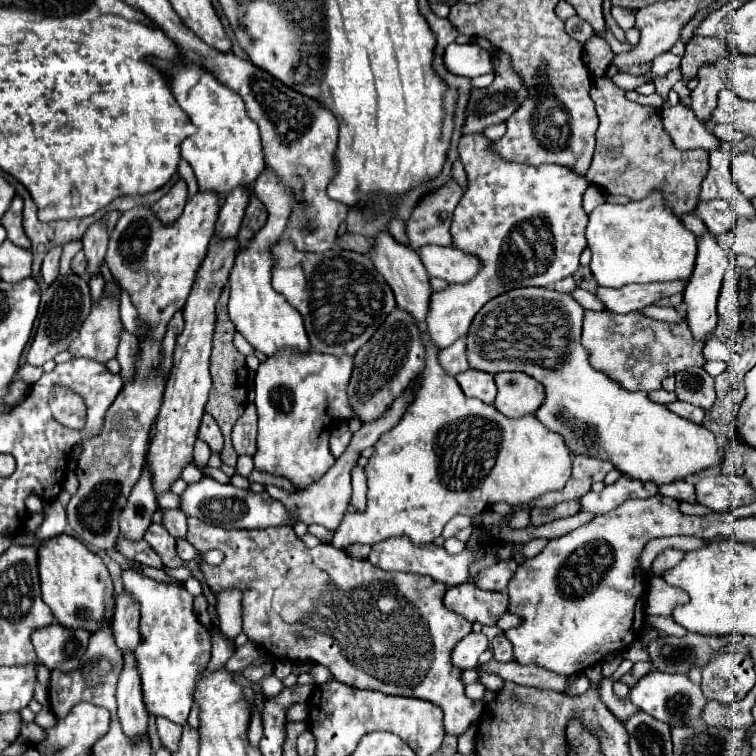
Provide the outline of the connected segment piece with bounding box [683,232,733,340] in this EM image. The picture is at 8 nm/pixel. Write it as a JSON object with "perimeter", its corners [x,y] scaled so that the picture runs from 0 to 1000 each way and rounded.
{"perimeter":[[[933,307],[925,312],[925,333],[922,333],[922,349],[919,357],[903,384],[903,402],[906,402],[906,421],[914,431],[914,439],[919,442],[919,447],[933,447],[938,450],[943,444],[946,429],[948,429],[948,392],[954,384],[954,370],[959,365],[959,360],[970,352],[967,341],[962,339],[962,333],[954,328],[954,323],[948,320],[948,315],[940,307]]]}

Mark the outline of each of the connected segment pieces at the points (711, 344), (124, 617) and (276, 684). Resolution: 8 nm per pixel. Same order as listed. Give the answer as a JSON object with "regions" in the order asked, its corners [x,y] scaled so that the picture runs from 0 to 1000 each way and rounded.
{"regions":[[[[940,447],[933,460],[930,460],[930,468],[935,476],[956,476],[962,481],[962,474],[967,474],[964,463],[959,455],[954,455],[948,447]]],[[[163,783],[155,788],[152,799],[152,815],[149,815],[149,844],[160,865],[179,862],[179,857],[187,849],[184,839],[184,802],[179,802],[176,791]]],[[[353,892],[351,897],[345,897],[345,913],[348,913],[348,918],[351,921],[356,921],[356,918],[366,918],[369,915],[369,910],[374,910],[374,905],[372,905],[372,899],[366,899],[364,897],[364,892]]]]}

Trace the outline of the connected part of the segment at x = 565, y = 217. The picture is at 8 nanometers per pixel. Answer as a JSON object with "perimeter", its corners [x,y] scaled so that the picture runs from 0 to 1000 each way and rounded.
{"perimeter":[[[639,177],[610,180],[604,198],[618,228],[618,251],[602,275],[602,286],[597,294],[597,317],[602,328],[631,339],[636,344],[636,357],[626,370],[615,376],[591,376],[591,381],[586,381],[583,386],[570,389],[570,405],[562,426],[565,426],[565,442],[581,463],[597,458],[604,447],[615,444],[626,418],[649,394],[692,378],[724,381],[737,370],[755,365],[766,352],[769,333],[776,328],[774,315],[776,283],[769,270],[771,254],[779,246],[774,233],[739,217],[694,220],[694,217],[671,217],[657,209],[649,209],[647,185]]]}

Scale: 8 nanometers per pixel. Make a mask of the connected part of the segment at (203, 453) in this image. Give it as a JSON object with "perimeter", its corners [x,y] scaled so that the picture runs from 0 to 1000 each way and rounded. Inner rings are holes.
{"perimeter":[[[258,582],[258,614],[261,616],[271,616],[274,611],[276,611],[276,601],[279,601],[279,595],[276,595],[276,590],[269,585],[269,582]]]}

